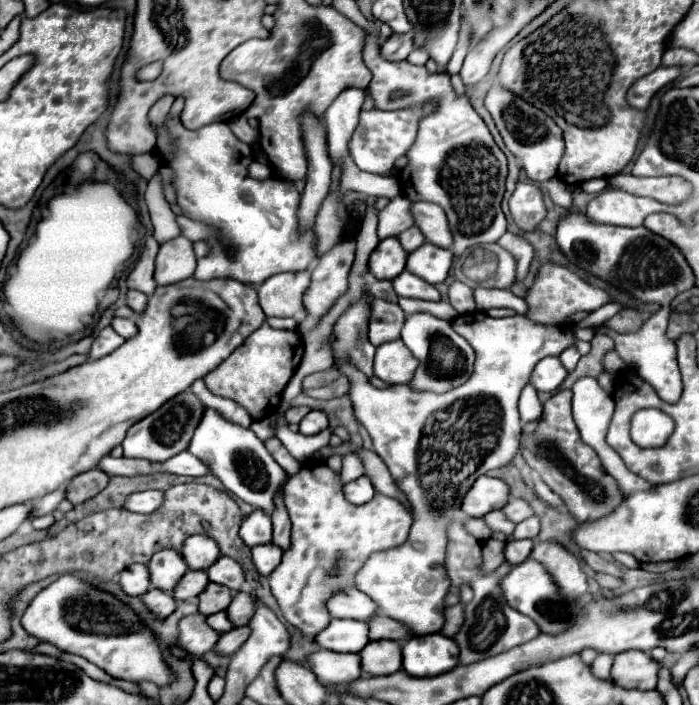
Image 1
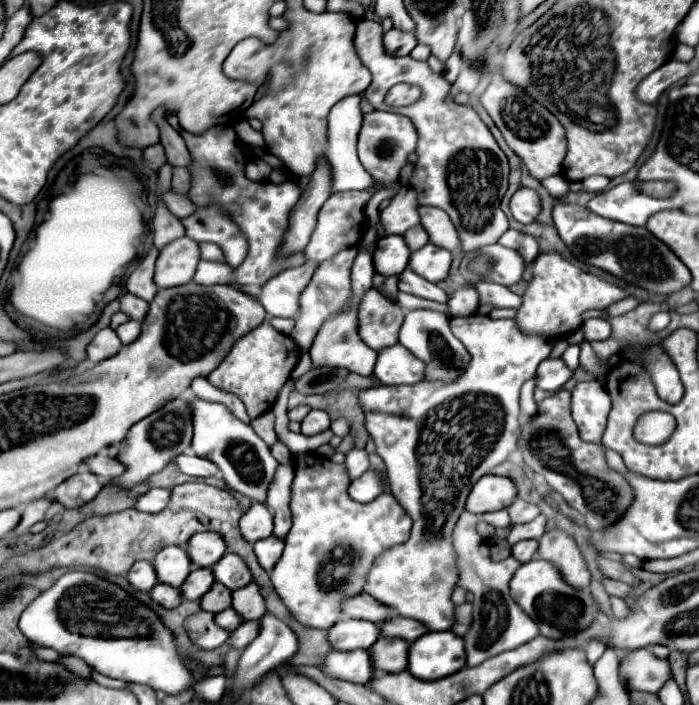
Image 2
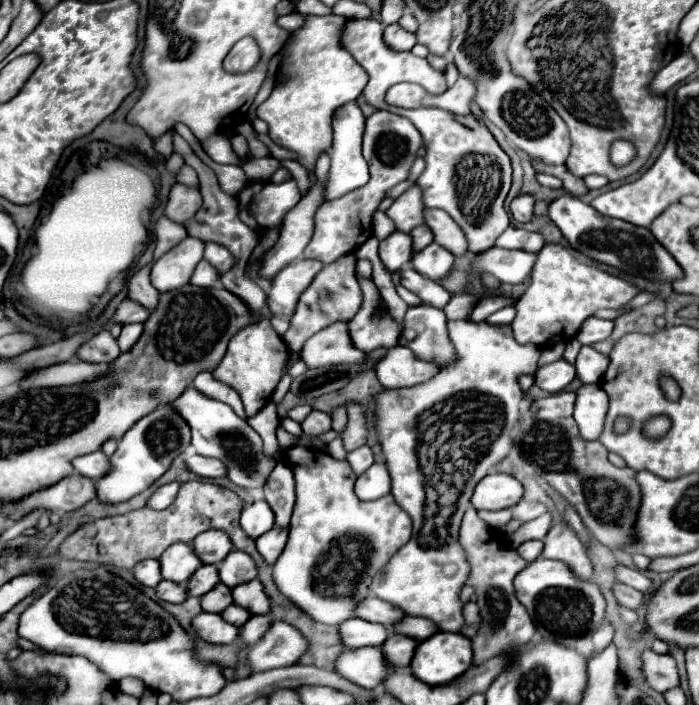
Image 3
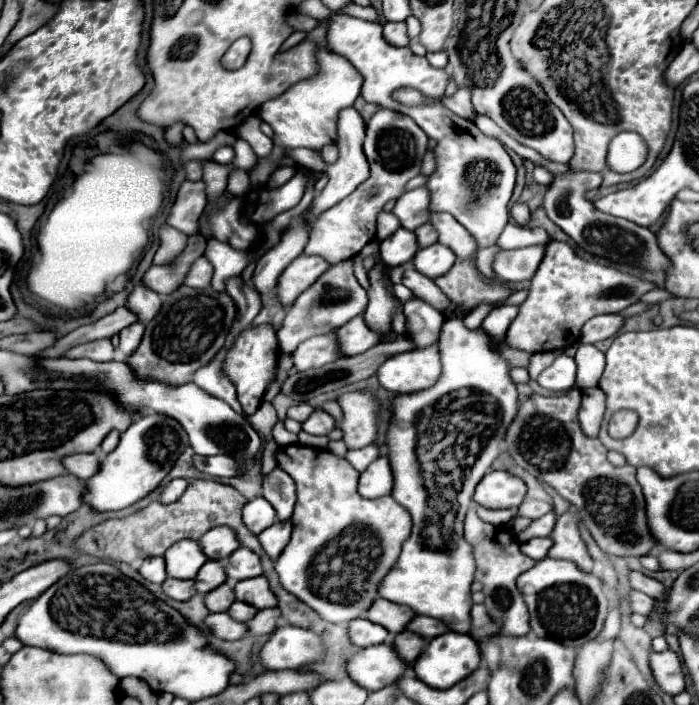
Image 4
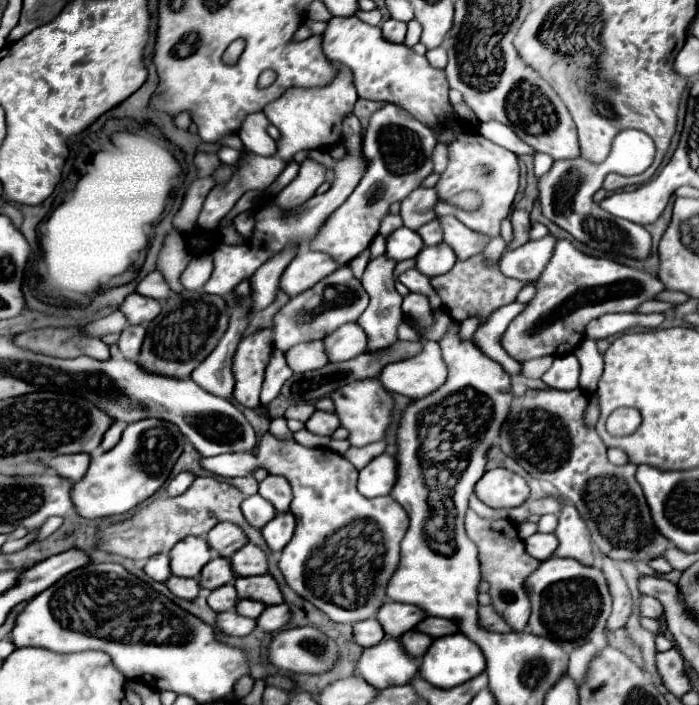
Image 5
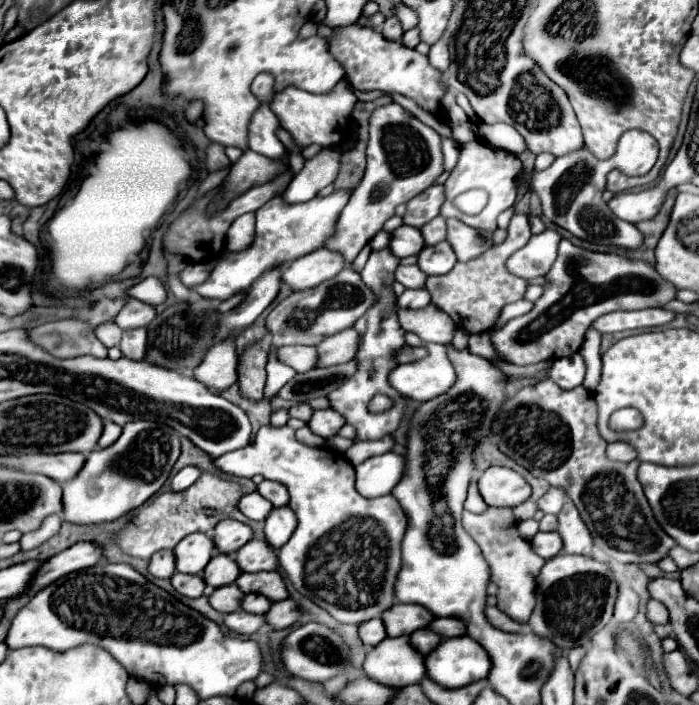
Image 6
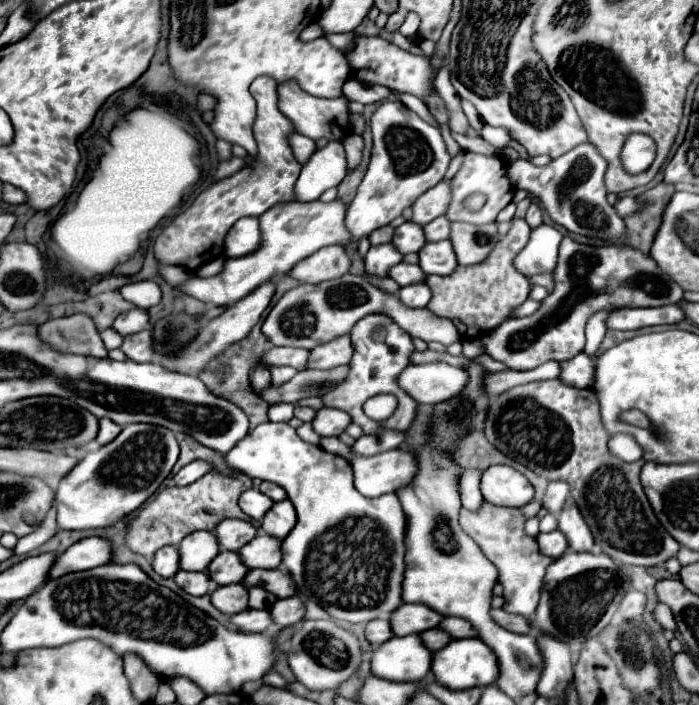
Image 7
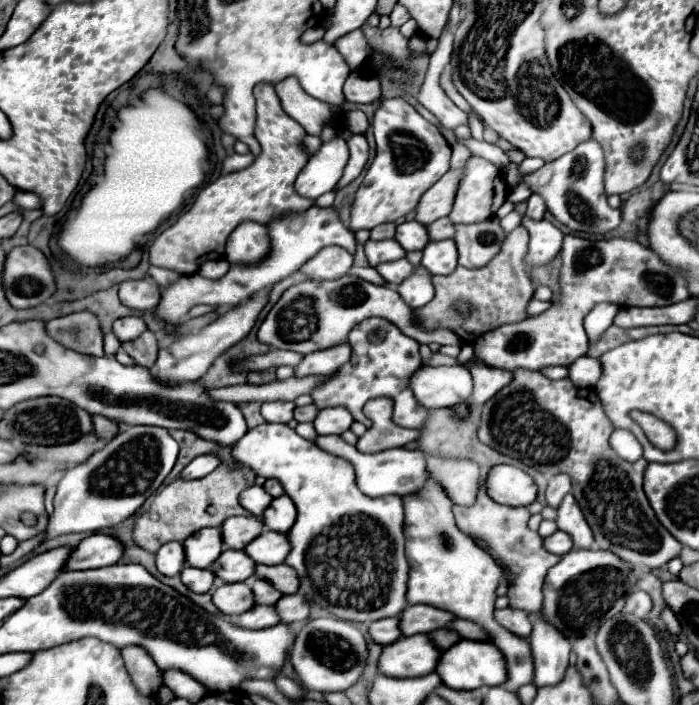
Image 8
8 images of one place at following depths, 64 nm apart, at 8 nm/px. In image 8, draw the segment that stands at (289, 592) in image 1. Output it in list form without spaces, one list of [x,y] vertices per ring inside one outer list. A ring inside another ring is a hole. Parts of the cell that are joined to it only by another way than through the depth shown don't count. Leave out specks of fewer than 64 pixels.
[[[260,424],[256,426],[254,430],[248,430],[234,446],[232,446],[232,458],[248,468],[252,468],[256,472],[256,476],[264,476],[264,478],[274,478],[278,480],[286,494],[294,500],[296,504],[296,510],[298,510],[298,518],[296,518],[296,524],[290,528],[288,532],[288,540],[290,540],[290,556],[286,556],[286,564],[290,564],[296,572],[298,572],[298,580],[300,580],[300,594],[306,598],[306,600],[312,600],[316,604],[320,604],[324,610],[328,610],[330,614],[334,614],[336,618],[340,620],[348,620],[348,622],[374,622],[374,620],[380,620],[380,618],[390,618],[390,616],[398,616],[406,606],[406,580],[408,580],[408,562],[406,562],[406,556],[404,556],[404,532],[402,532],[402,524],[404,524],[404,510],[402,510],[402,498],[400,496],[382,496],[382,498],[370,498],[370,496],[364,496],[358,486],[356,486],[356,476],[354,476],[354,468],[348,460],[344,458],[338,458],[334,454],[328,454],[324,452],[322,448],[318,448],[314,442],[308,442],[304,438],[300,438],[296,434],[296,430],[292,430],[288,424]]]

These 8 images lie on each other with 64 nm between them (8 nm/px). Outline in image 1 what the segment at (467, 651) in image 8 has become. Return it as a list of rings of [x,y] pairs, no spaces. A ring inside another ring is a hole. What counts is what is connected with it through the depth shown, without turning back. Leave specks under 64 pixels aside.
[[[442,634],[414,636],[402,646],[402,668],[410,676],[426,678],[452,670],[458,664],[458,646]]]

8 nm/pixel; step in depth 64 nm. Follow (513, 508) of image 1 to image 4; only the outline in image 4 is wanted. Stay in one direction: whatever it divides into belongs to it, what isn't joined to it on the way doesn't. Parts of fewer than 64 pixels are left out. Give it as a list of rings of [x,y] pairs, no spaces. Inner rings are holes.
[[[524,500],[524,502],[516,508],[516,514],[534,520],[534,518],[544,516],[544,514],[550,512],[550,510],[552,510],[552,506],[550,506],[548,502],[540,502],[540,500]]]

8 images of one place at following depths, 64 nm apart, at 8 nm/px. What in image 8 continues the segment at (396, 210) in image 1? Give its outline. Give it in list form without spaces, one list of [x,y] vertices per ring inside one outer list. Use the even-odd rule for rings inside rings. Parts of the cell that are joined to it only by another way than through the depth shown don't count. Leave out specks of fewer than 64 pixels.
[[[448,170],[418,202],[416,206],[416,220],[424,226],[432,224],[434,220],[448,216],[454,204],[454,194],[458,188],[458,180],[462,170]]]

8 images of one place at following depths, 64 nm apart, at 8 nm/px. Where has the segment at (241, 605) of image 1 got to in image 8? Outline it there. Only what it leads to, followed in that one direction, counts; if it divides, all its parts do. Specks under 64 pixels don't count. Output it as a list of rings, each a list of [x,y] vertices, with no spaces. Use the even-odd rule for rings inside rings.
[[[278,564],[278,566],[256,566],[254,576],[260,578],[260,580],[270,582],[282,594],[296,594],[298,592],[296,572],[290,566],[286,566],[286,564]]]

